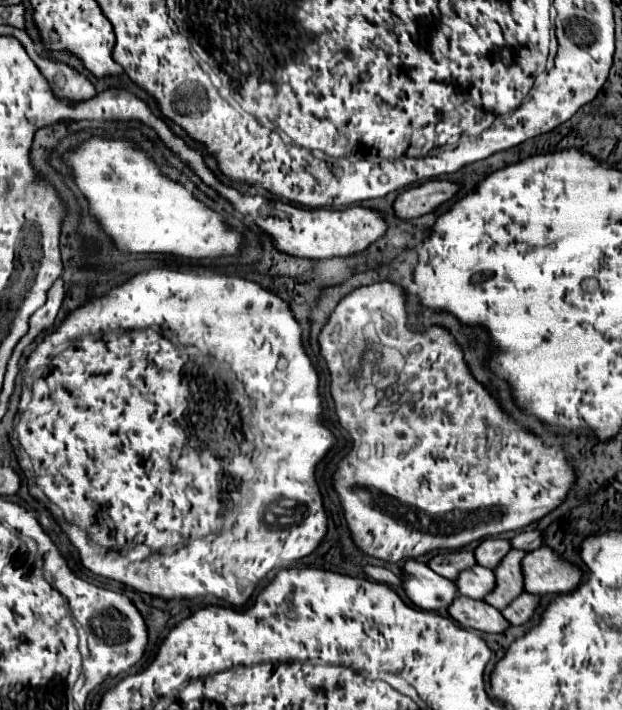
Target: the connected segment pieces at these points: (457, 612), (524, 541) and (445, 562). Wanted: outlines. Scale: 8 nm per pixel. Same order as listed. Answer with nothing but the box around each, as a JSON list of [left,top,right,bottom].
[[448,595,510,633],[510,531,542,551],[428,551,474,579]]

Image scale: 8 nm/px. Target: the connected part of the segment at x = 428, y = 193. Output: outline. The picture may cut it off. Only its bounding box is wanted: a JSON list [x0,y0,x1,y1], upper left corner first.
[394,181,458,219]

